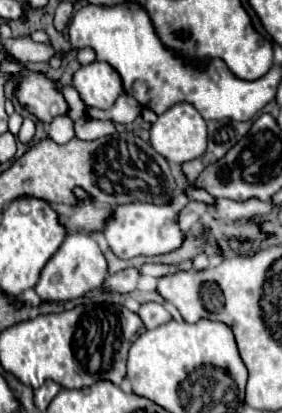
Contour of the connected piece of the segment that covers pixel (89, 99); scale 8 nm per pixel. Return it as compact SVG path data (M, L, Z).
M91 62L73 74L73 86L87 108L107 110L123 94L121 76L107 62Z

